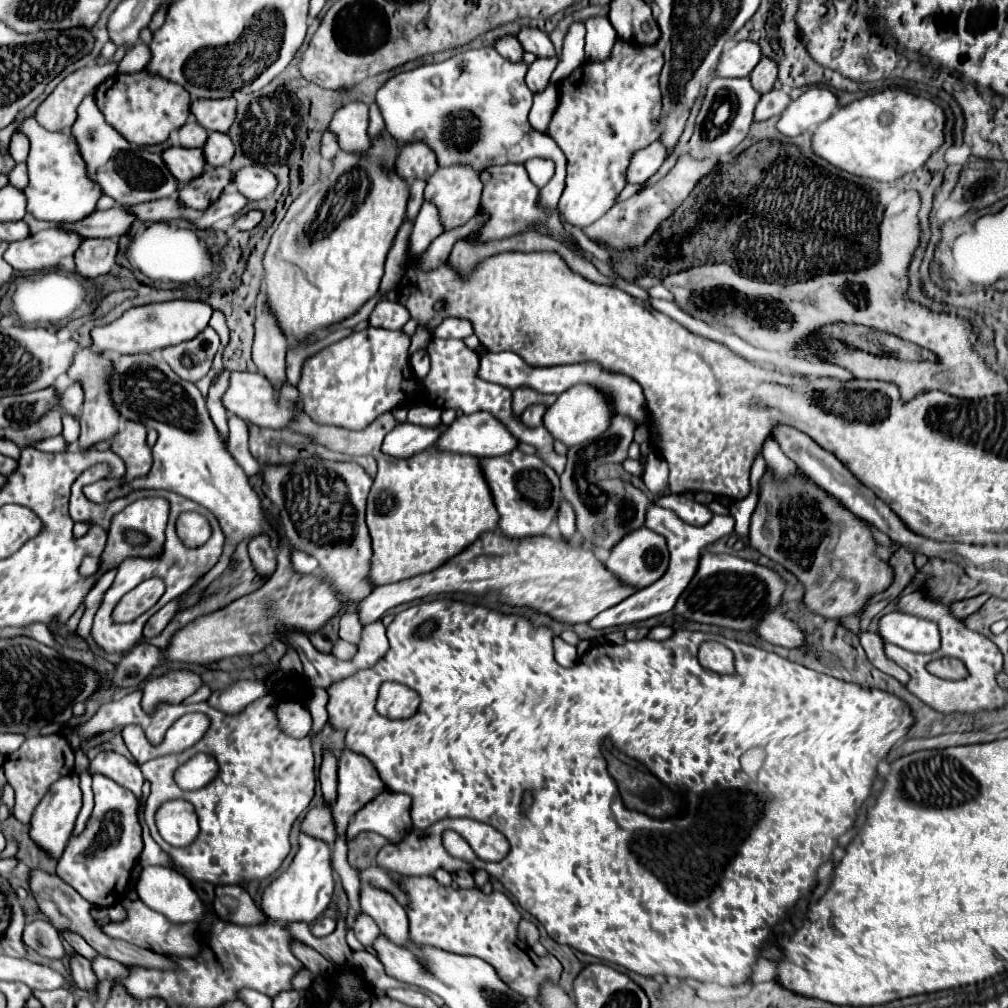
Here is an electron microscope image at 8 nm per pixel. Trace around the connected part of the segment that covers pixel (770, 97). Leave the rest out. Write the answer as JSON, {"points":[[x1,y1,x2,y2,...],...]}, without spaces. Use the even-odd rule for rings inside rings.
{"points":[[770,90,762,96,762,100,756,106,754,120,768,120,772,116,778,116,784,112,784,108,790,104,790,96,782,90]]}

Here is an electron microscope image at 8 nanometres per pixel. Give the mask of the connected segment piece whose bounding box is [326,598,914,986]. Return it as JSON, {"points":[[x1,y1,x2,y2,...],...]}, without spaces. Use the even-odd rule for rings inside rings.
{"points":[[442,598,442,600,432,600,432,602,422,602,418,606,412,606,394,618,394,622,388,626,388,632,390,632,390,650,378,664,374,664,372,668,360,670,344,680,338,680,336,684,330,684,326,688,328,720,332,728,342,730,346,734,344,736,346,748,366,756,372,762,386,790,406,792,412,796,414,800,412,816,414,816,416,828,424,830,442,818,472,818,478,822,486,822,494,826,498,832,502,832,510,842,510,854,502,862,498,864,478,862,474,854,468,856,460,852,458,854,454,852,454,856,464,862,470,862,474,870,486,870,490,876,502,882,502,886,516,898,516,902,546,928,548,936,554,942,572,946,578,952,596,956,600,960,620,964,642,976,662,974,662,976,676,976,680,980,694,978,700,982,716,982,722,986,738,986,746,982,750,976,750,966,760,956,760,944,764,944,768,934,772,934,772,928,784,920,786,910,794,906,802,894,812,890,818,866,830,858,838,836,842,836,848,828,854,826,856,810,870,796,876,764,886,758,890,748,902,736,906,736,906,732,914,722,910,708,896,696,888,696,888,692,882,692,876,688,866,690,856,684,846,684,832,676,824,676,814,670,808,670,806,666,790,662,774,652,766,652,762,648,756,648,744,642,728,640,718,634,678,630,672,638,664,642,646,638,646,640,626,642,622,646,607,643,594,645,580,656,576,666,564,668,554,658,554,630,550,626,534,628,534,624,520,614,502,614,482,605,467,604,458,600],[424,622,434,622,436,626,430,634,420,636,418,628],[706,640,724,642,734,652,734,674,716,674,700,666,696,654,698,654,698,646],[386,680,406,684,420,694,422,704,418,714,414,714,408,720,390,720,376,712,374,706,378,698,378,688],[606,738,610,738,618,750,628,752,636,760,644,762,648,770,656,778,660,778,660,782,664,782,672,792,680,792,686,798,688,806,692,806,694,810,686,810,682,818,678,818,678,822,674,818,656,820,642,812,628,810,622,804,618,786,614,778,608,774,606,760,600,752,600,744],[754,746,762,746,766,750,766,760,762,770,758,772,758,778,750,778,740,768,740,756],[526,792,532,796,532,804,528,810,522,808,522,798],[636,836,638,836,638,842,646,840,648,844,648,846,646,844,640,846,638,854,634,850]]}

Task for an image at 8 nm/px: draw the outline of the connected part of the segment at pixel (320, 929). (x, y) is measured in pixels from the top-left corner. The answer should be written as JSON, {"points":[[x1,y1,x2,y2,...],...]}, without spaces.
{"points":[[322,916,322,918,318,918,314,924,312,924,312,934,314,936,328,936,330,932,334,932,334,928,336,928,336,922,332,920,332,918,326,918,326,916]]}

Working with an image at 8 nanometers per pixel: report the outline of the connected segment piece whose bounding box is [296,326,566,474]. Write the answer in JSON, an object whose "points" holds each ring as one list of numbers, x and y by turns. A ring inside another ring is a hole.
{"points":[[372,328,360,330,340,342,334,342,322,348,318,354,304,360,302,376,298,382,300,400,304,404,304,412,316,422,326,426,338,426,346,430,362,430,376,416,390,412,402,404,424,402,436,408,452,408,462,410,464,414,474,412,492,412,506,428,526,444,532,444,542,452,542,460,556,470,556,474,564,472,566,456,554,452,552,436,544,426,530,428,520,416,512,412,512,392,500,384,492,384,480,380,476,376,480,358,474,350,470,350,462,340,442,340,434,338,428,346,432,368,424,380,416,380,408,366,408,348,410,338,400,330,384,330]]}

